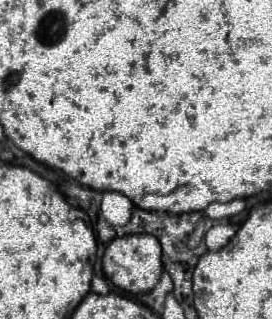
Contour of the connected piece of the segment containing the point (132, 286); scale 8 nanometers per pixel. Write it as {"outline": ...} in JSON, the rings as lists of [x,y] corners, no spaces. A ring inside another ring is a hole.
{"outline":[[[131,234],[131,236],[115,238],[103,254],[103,270],[107,272],[109,280],[117,288],[129,294],[151,292],[163,274],[163,258],[161,258],[159,240],[151,234]]]}

